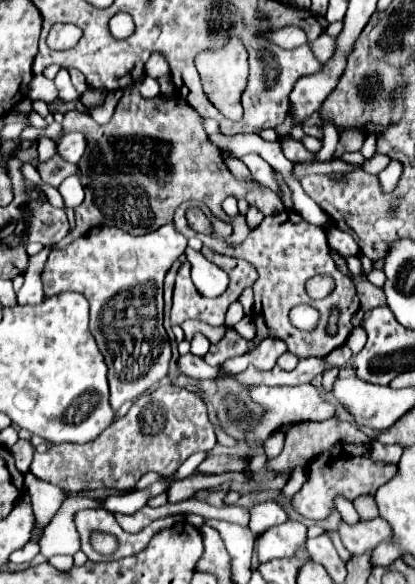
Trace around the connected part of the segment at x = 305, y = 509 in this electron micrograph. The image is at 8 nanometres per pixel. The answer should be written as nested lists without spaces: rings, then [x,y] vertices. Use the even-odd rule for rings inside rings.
[[[351,445],[351,461],[335,459],[325,469],[315,469],[313,467],[309,471],[305,485],[293,497],[293,509],[299,511],[303,517],[309,517],[309,519],[315,519],[315,521],[325,519],[331,513],[331,509],[335,509],[335,505],[333,505],[335,495],[343,495],[349,501],[353,501],[355,497],[359,497],[363,493],[373,495],[377,491],[377,487],[387,483],[393,475],[395,475],[395,465],[381,465],[381,463],[375,465],[369,459],[369,447],[363,449],[363,447]]]

